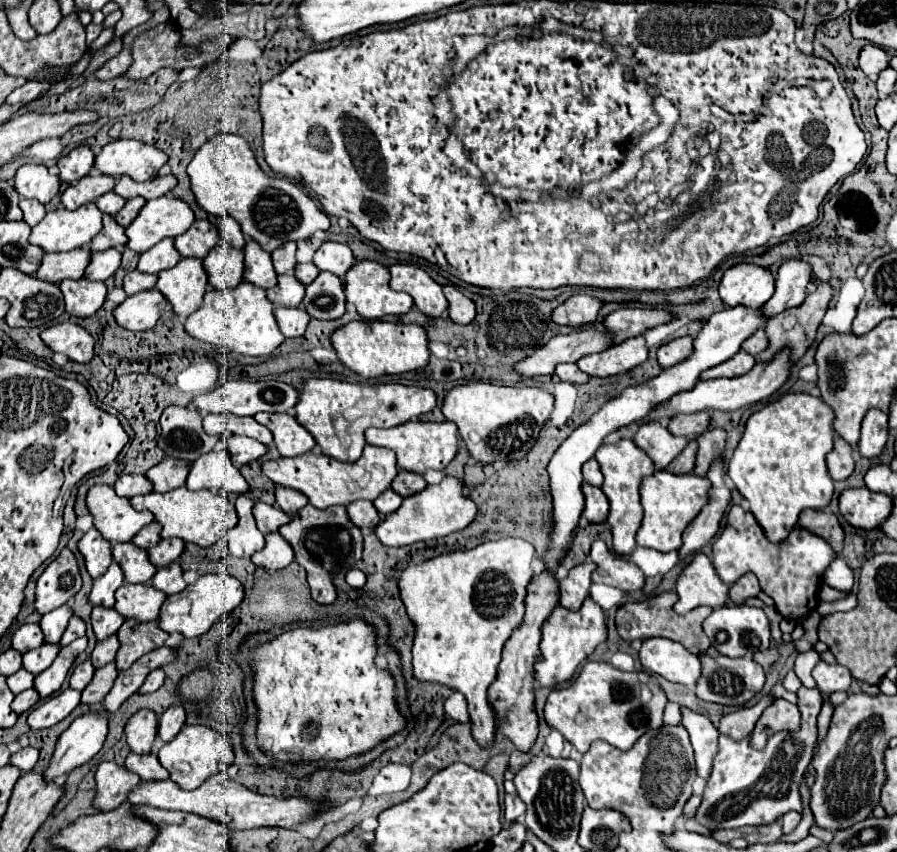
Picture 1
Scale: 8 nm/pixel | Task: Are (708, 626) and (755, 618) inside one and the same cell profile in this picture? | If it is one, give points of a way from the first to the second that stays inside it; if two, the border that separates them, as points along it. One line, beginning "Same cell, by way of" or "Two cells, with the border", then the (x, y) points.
Same cell, by way of (731, 617)

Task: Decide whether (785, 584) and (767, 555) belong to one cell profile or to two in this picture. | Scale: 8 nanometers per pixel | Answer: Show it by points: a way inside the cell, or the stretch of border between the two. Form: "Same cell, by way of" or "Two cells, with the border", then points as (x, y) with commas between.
Same cell, by way of (778, 580)

